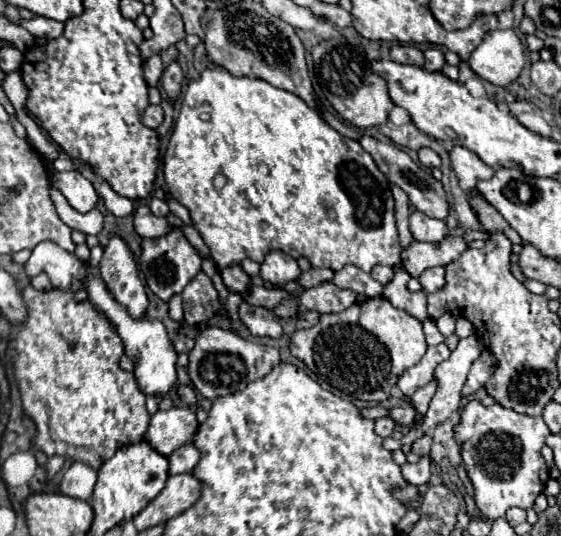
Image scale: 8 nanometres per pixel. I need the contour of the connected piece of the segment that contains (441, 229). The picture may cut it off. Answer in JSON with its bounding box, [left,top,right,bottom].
[409,210,447,244]

